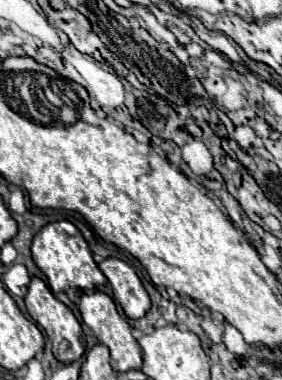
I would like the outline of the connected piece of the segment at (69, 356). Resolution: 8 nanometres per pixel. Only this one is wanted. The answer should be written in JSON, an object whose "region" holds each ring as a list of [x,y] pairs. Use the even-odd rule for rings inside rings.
{"region":[[[32,278],[24,302],[26,302],[26,310],[28,310],[30,318],[32,318],[40,328],[44,328],[44,332],[46,332],[48,338],[52,340],[52,352],[54,352],[54,356],[56,356],[60,362],[64,362],[64,364],[70,364],[70,362],[74,362],[74,360],[80,360],[82,354],[84,354],[84,332],[82,332],[82,326],[80,326],[80,322],[76,320],[76,316],[74,316],[60,300],[54,298],[52,290],[50,290],[40,278]]]}

